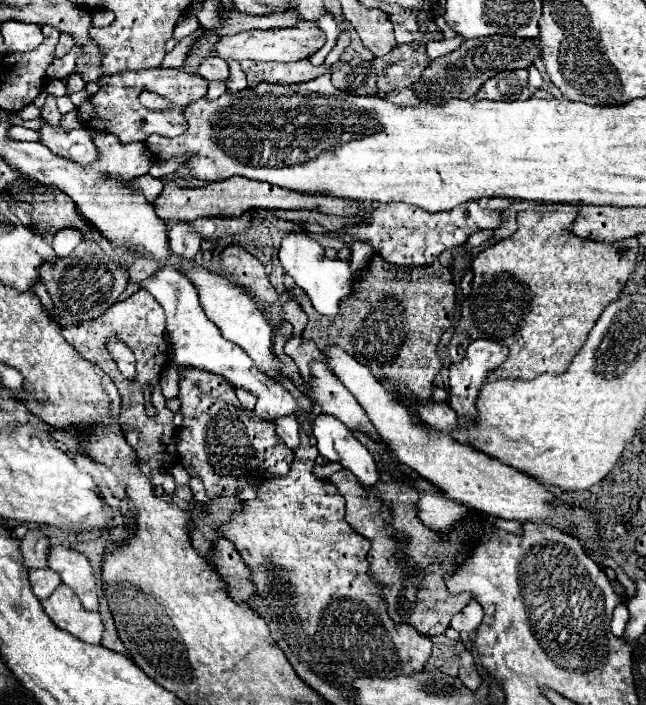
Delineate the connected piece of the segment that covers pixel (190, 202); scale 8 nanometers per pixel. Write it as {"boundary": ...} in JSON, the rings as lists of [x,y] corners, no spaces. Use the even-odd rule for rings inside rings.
{"boundary":[[[231,176],[221,182],[211,182],[203,188],[185,188],[179,186],[173,180],[165,180],[165,190],[153,204],[157,210],[157,216],[171,224],[171,220],[187,220],[193,222],[203,216],[221,216],[221,218],[231,218],[231,216],[241,216],[247,210],[253,208],[269,208],[269,210],[295,210],[295,208],[307,208],[307,210],[319,210],[327,214],[337,214],[337,216],[367,216],[373,206],[379,206],[377,202],[351,202],[345,198],[335,198],[335,196],[323,196],[323,194],[303,194],[303,192],[293,192],[287,188],[279,188],[267,182],[257,182],[249,180],[245,176]]]}

